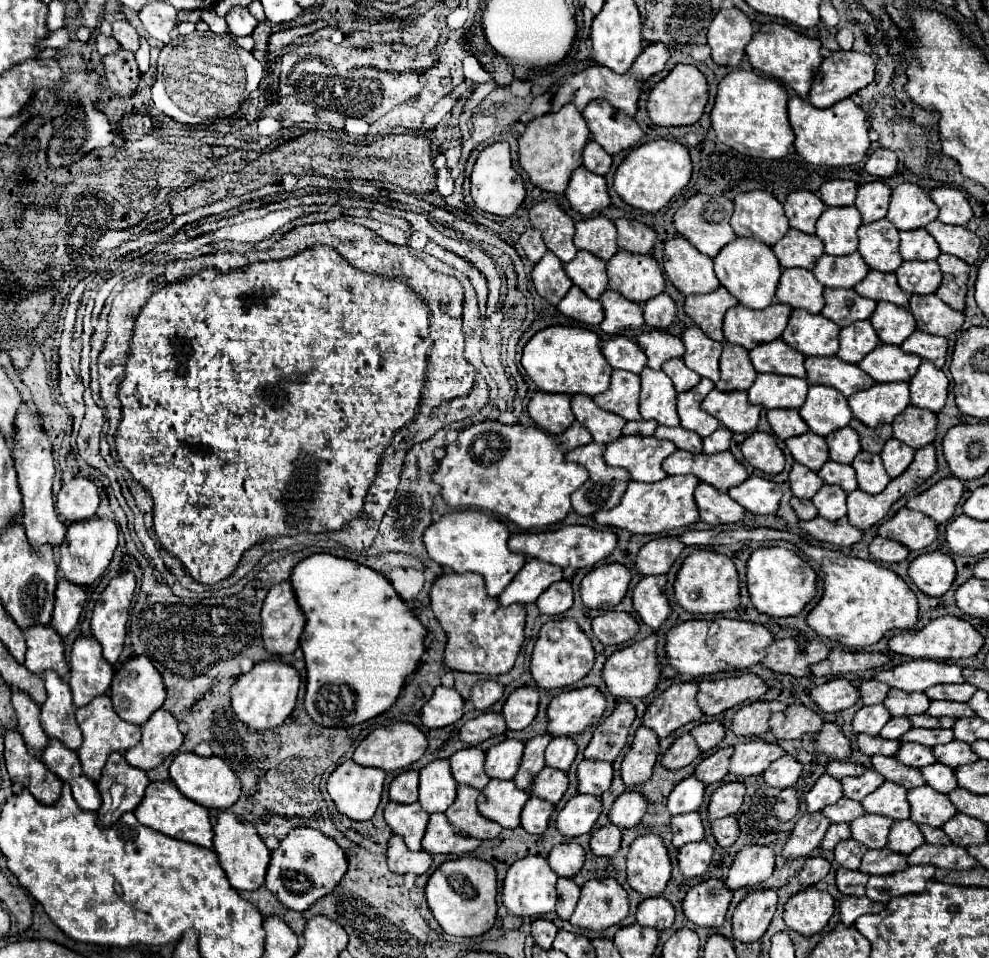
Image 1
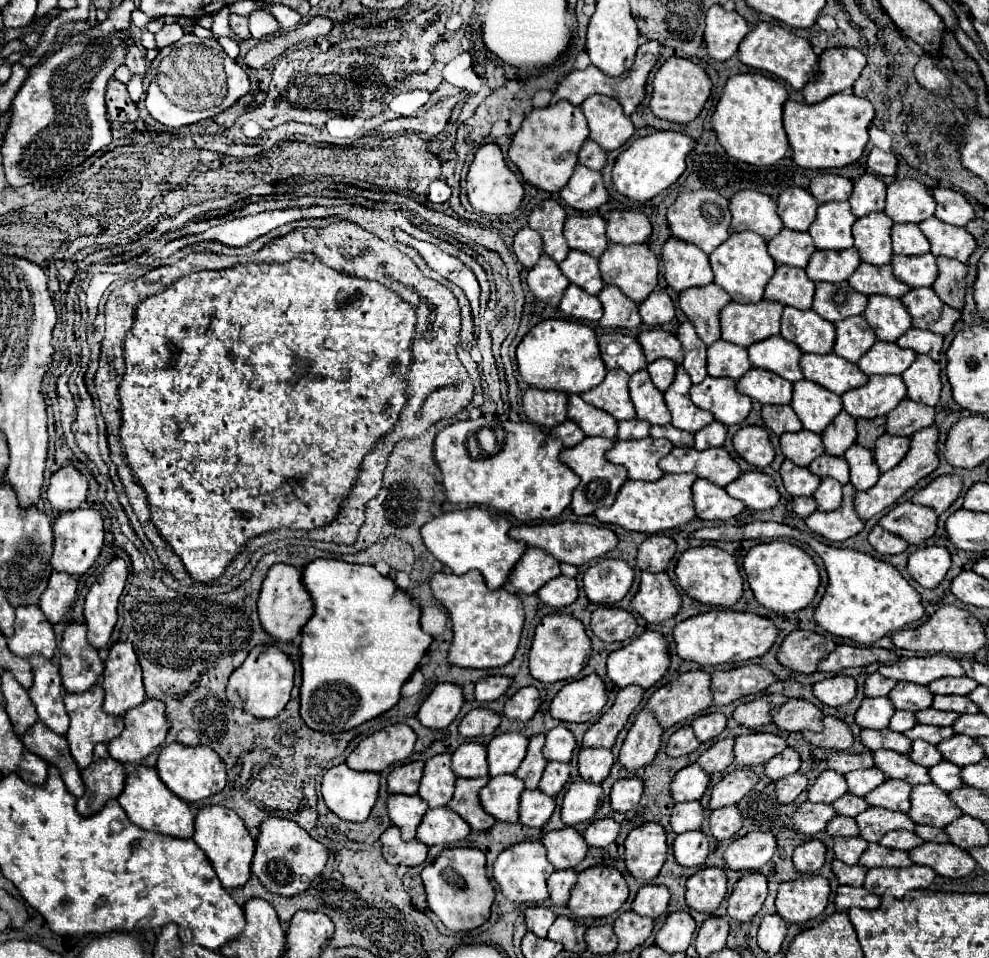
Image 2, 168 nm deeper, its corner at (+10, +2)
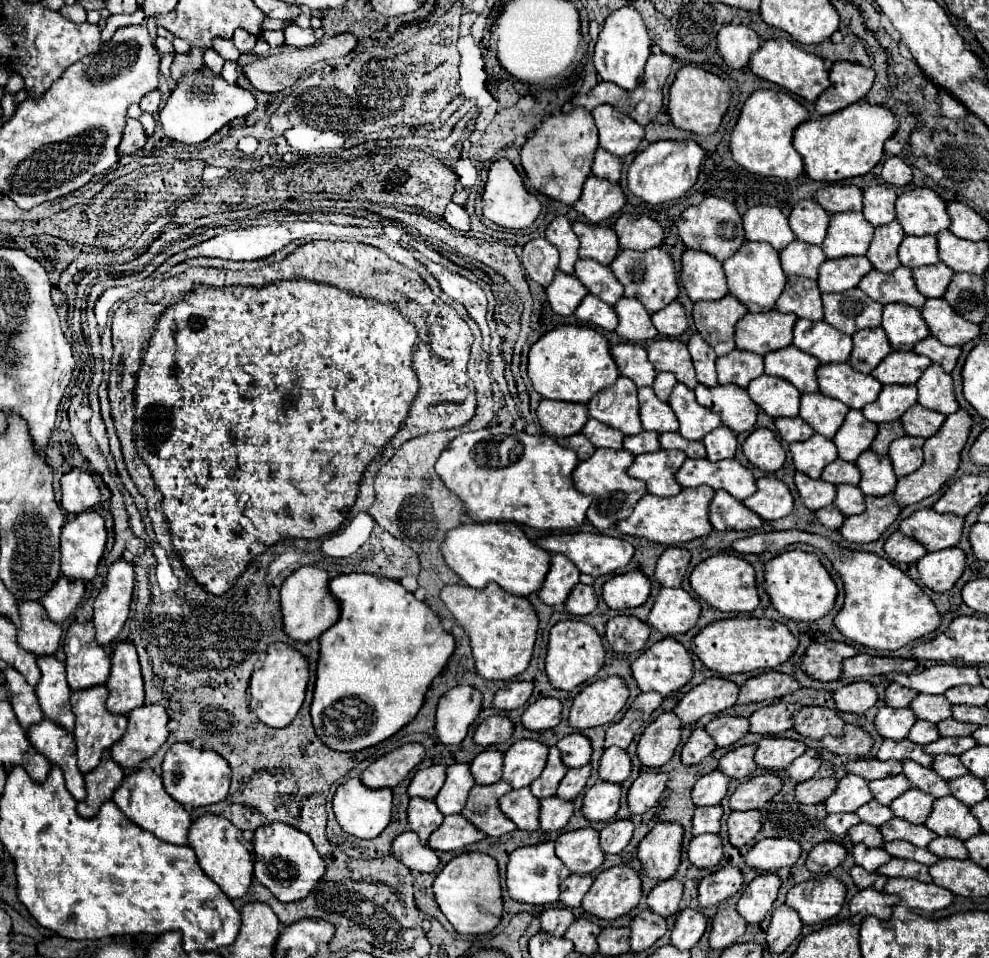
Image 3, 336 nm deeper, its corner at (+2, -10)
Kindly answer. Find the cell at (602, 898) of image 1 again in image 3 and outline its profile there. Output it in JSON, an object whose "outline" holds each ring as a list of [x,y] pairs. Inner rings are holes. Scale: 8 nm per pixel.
{"outline":[[[620,864],[600,872],[582,900],[582,908],[602,920],[628,914],[642,898],[642,882],[634,868]]]}

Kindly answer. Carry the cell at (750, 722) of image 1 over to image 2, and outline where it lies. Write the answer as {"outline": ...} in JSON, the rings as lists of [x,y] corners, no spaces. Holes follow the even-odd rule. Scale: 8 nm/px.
{"outline":[[[760,696],[752,702],[746,702],[746,704],[740,704],[736,710],[734,710],[734,720],[746,728],[758,728],[758,726],[766,726],[772,722],[770,718],[770,700],[768,696]]]}

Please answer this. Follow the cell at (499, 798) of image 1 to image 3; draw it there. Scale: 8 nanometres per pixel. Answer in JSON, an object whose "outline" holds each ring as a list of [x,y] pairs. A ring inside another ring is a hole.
{"outline":[[[530,788],[510,790],[500,798],[500,808],[520,830],[540,828],[540,800],[532,796]]]}

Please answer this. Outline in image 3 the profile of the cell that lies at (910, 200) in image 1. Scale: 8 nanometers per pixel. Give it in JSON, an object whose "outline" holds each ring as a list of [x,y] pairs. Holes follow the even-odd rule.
{"outline":[[[914,188],[896,200],[896,218],[906,234],[938,234],[950,226],[946,202],[930,188]]]}

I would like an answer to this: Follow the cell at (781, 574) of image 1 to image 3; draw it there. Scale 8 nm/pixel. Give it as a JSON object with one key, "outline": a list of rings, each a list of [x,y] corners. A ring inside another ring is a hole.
{"outline":[[[788,550],[780,556],[772,558],[766,564],[766,592],[772,598],[774,608],[792,620],[818,620],[826,616],[836,602],[838,588],[832,580],[830,572],[822,566],[820,558],[812,552],[802,550]]]}

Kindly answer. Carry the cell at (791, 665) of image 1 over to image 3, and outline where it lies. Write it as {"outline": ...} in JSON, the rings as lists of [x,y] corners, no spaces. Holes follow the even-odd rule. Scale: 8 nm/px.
{"outline":[[[816,642],[812,644],[802,660],[802,668],[808,676],[830,682],[842,674],[842,662],[856,656],[858,650],[846,642]]]}

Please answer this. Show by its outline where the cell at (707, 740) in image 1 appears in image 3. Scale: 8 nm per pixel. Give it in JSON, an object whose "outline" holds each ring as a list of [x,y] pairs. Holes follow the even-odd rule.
{"outline":[[[718,716],[708,722],[706,732],[716,740],[716,746],[732,746],[736,740],[748,734],[748,718],[742,716]]]}

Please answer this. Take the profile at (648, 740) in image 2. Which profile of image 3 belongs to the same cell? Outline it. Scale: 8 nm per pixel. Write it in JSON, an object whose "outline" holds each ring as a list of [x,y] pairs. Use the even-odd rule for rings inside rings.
{"outline":[[[674,712],[660,714],[652,724],[646,726],[638,740],[638,758],[648,768],[660,768],[664,766],[676,746],[680,744],[682,726],[680,718]]]}

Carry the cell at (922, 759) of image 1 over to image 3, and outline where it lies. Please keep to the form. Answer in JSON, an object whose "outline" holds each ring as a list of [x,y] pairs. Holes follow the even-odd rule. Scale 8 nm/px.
{"outline":[[[938,754],[934,758],[934,766],[932,766],[944,780],[952,780],[952,778],[960,778],[964,774],[968,774],[968,768],[960,762],[960,758],[950,756],[950,754]]]}

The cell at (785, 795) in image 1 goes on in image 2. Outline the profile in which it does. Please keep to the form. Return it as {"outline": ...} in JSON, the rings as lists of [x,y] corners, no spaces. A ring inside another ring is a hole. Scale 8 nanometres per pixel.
{"outline":[[[790,774],[788,778],[782,778],[776,782],[776,800],[780,804],[790,804],[796,800],[796,796],[808,786],[808,778],[802,774]]]}

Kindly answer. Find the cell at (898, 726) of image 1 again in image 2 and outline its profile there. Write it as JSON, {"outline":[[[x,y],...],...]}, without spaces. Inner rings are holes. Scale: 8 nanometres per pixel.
{"outline":[[[896,710],[894,716],[890,718],[890,724],[888,724],[888,728],[892,732],[906,732],[906,730],[910,730],[914,726],[916,726],[914,714],[912,712],[904,712],[904,710]]]}

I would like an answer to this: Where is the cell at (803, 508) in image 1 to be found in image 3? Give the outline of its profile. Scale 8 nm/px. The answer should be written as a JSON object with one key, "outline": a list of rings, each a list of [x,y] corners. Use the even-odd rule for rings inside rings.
{"outline":[[[824,506],[824,508],[816,510],[816,516],[826,528],[832,528],[832,530],[838,530],[846,518],[844,514],[840,514],[840,510],[836,510],[836,506]]]}

